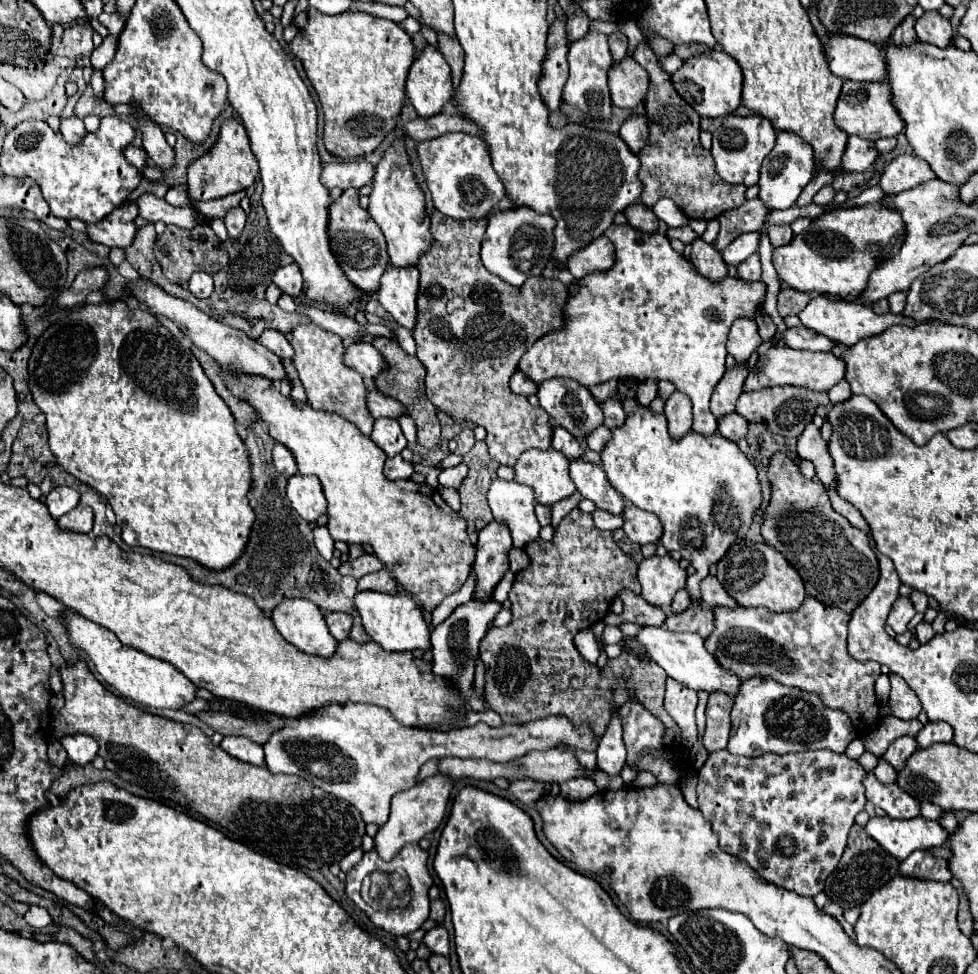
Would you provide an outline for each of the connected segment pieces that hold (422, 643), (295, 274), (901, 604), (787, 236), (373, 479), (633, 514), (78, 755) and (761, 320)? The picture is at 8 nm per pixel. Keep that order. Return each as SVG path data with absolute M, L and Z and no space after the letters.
M359 592L355 596L355 608L363 620L365 632L371 636L373 642L377 642L383 650L389 652L427 652L431 648L431 626L423 620L423 614L419 606L413 602L413 598L405 594L389 596L379 592Z
M289 264L289 266L283 266L275 272L273 276L273 282L289 296L299 296L303 292L303 278L301 278L301 272L297 268L297 264Z
M899 596L891 608L891 614L887 618L887 626L891 626L895 630L895 634L903 634L907 630L907 624L911 622L911 618L915 616L915 606L909 598Z
M789 224L769 226L767 228L767 236L769 236L771 244L777 248L777 246L783 246L783 244L789 244L791 238L793 238L793 232L791 232L791 226Z
M227 372L225 380L229 380L229 390L233 390L239 398L245 398L259 412L261 420L269 424L269 434L293 452L299 466L299 474L315 474L321 480L323 494L329 504L329 532L335 540L369 544L375 556L401 584L401 588L419 598L425 612L433 612L443 598L463 586L469 576L471 560L475 560L475 546L471 544L467 534L467 520L461 516L461 512L447 506L439 490L431 488L429 484L417 484L413 480L395 482L385 478L385 452L381 452L381 448L375 448L375 444L371 444L367 436L359 434L359 430L351 422L335 414L315 412L311 406L299 408L297 402L281 396L269 380L263 380L259 376L235 376Z
M627 502L623 510L623 530L627 538L635 544L657 544L661 536L661 522L655 514L645 512Z
M73 734L73 736L63 736L61 738L61 746L63 750L67 752L67 758L73 762L73 764L89 764L95 754L97 754L97 742L89 736L83 736L83 734Z
M761 312L761 314L755 318L755 321L759 324L759 334L761 334L761 338L763 338L763 340L769 340L769 338L773 338L773 336L775 336L777 328L775 328L773 320L771 320L765 312Z

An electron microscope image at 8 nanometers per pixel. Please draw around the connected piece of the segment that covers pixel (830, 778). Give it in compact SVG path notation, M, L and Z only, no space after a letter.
M727 750L709 754L699 768L697 800L703 816L719 834L719 846L745 860L761 878L799 892L801 896L817 896L825 888L827 876L837 868L843 850L847 848L847 834L855 816L865 810L863 780L867 770L845 754L831 750L795 752L795 754L763 754L757 758L731 756Z

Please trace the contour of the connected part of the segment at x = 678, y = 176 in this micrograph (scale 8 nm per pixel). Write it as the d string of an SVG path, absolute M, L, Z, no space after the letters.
M639 44L633 58L649 72L649 92L645 100L647 122L649 122L649 140L643 152L639 154L641 168L639 180L643 184L641 202L649 208L661 198L671 198L689 218L713 220L727 210L739 208L745 202L745 184L727 184L715 172L713 156L699 142L699 120L701 116L675 92L671 84L671 74L663 70L659 58L651 48Z

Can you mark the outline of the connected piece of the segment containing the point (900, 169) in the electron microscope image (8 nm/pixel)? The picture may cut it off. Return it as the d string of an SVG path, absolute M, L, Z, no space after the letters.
M897 156L879 178L879 186L885 194L899 194L903 190L911 190L927 180L935 178L935 172L929 164L917 156Z

